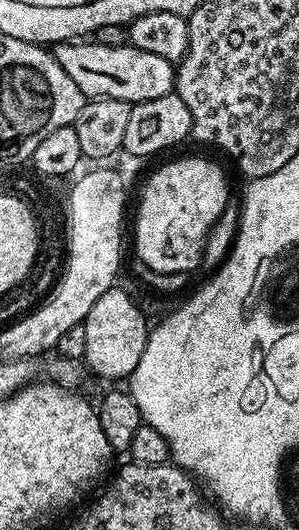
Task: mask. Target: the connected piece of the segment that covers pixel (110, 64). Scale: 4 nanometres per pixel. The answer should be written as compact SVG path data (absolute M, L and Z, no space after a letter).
M64 42L54 45L57 62L73 78L77 90L85 98L117 98L130 104L149 102L149 98L165 98L175 87L176 65L157 54L137 50L131 43L105 46L98 42Z

